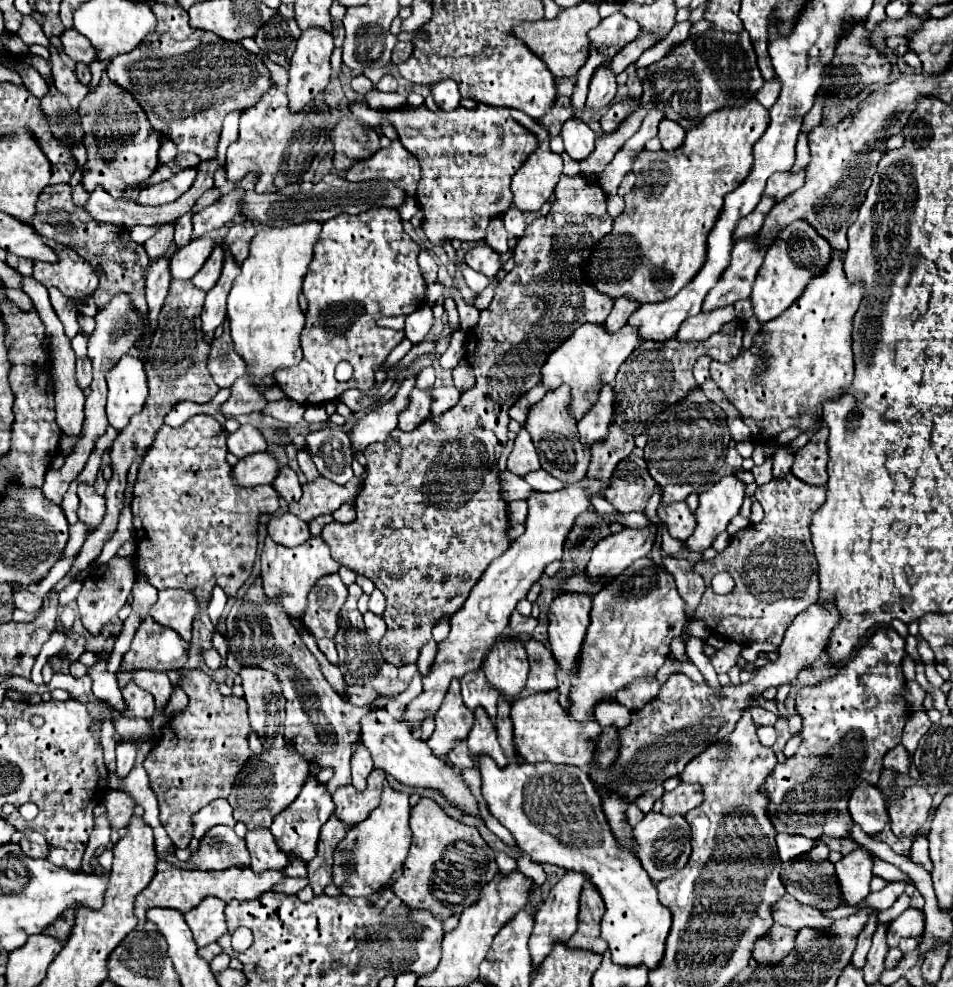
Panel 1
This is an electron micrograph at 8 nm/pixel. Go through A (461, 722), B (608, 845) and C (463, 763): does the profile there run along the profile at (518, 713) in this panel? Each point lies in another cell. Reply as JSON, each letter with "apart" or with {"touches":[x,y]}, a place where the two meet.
{"A":"apart","B":{"touches":[552,763]},"C":"apart"}

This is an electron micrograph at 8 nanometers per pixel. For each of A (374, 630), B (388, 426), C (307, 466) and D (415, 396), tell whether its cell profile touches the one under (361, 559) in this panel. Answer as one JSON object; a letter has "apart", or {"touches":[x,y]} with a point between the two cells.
{"A":{"touches":[386,629]},"B":{"touches":[381,441]},"C":"apart","D":{"touches":[416,426]}}

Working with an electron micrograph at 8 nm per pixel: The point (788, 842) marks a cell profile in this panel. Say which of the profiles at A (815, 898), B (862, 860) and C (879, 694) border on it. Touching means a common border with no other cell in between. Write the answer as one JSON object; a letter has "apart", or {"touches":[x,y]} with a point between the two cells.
{"A":{"touches":[805,854]},"B":"apart","C":{"touches":[798,834]}}

